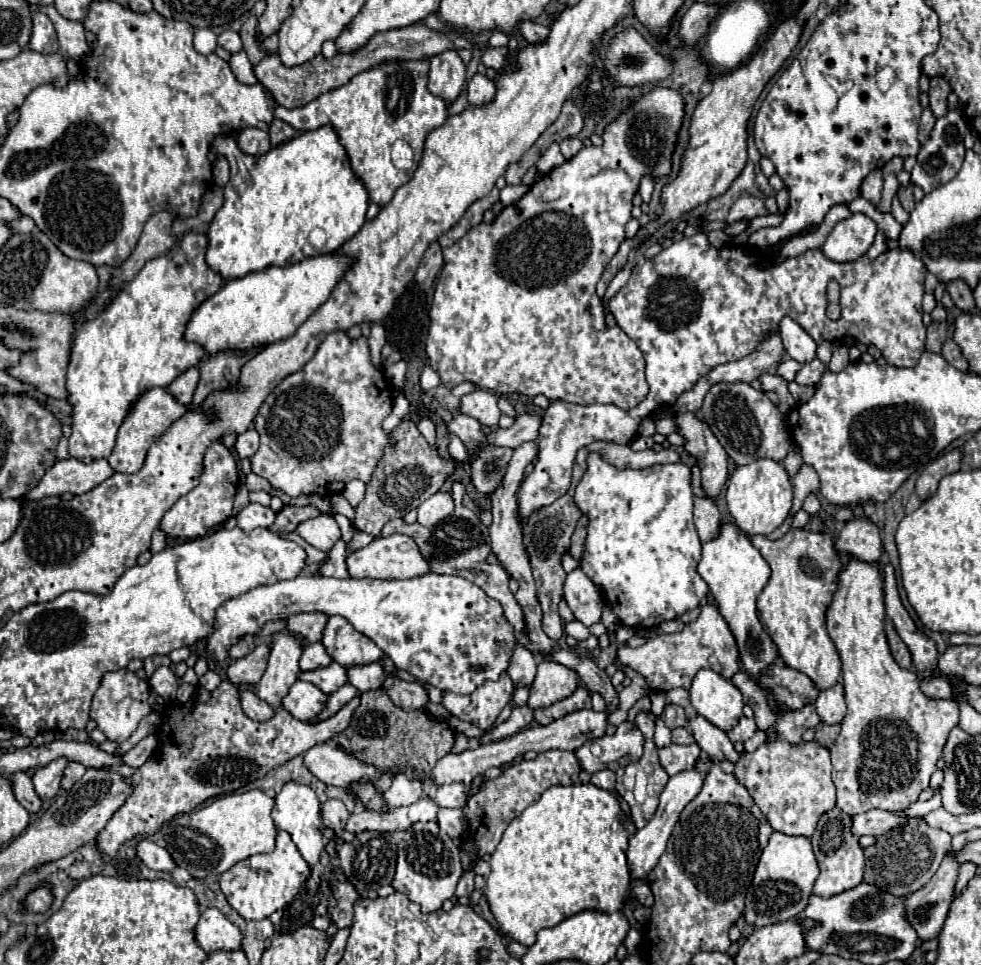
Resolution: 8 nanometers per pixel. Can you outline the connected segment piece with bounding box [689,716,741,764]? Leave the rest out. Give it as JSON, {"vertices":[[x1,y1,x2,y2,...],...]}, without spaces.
{"vertices":[[693,716,689,718,689,726,693,728,693,736,697,740,697,744,701,746,701,750,715,760,729,760,729,762,737,762,739,760,739,752,733,748,733,742,729,740,729,736,715,728,713,724,709,724,703,716]]}

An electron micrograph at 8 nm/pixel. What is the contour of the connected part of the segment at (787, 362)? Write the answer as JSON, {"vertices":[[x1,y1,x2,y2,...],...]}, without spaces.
{"vertices":[[785,358,785,360,777,366,775,374,781,376,781,378,785,378,787,382,791,382,791,380,795,378,795,374,797,374,799,368,801,368,801,364,797,364,797,360,793,360,793,358]]}

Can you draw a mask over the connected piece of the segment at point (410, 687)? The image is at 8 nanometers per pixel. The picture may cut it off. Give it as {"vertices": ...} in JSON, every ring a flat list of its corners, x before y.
{"vertices":[[387,678,383,688,389,692,391,700,405,710,421,710,427,702,427,690,419,682,403,682,399,678]]}

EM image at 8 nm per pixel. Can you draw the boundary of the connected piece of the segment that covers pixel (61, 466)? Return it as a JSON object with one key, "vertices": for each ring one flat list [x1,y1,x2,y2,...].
{"vertices":[[57,460,51,468,45,470,43,478,21,498,23,504,41,500,47,496,61,496,65,492,85,494,105,478,113,474,113,468,107,460,95,460,91,464,81,464,81,460]]}

